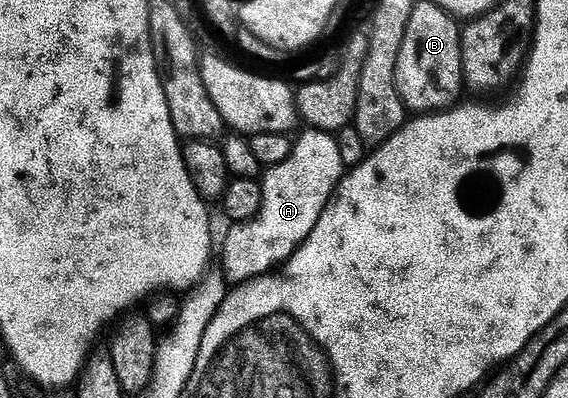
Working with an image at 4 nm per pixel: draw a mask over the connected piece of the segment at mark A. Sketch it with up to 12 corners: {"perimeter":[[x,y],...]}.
{"perimeter":[[304,130],[262,176],[261,213],[231,223],[221,274],[287,262],[343,182],[329,131]]}

